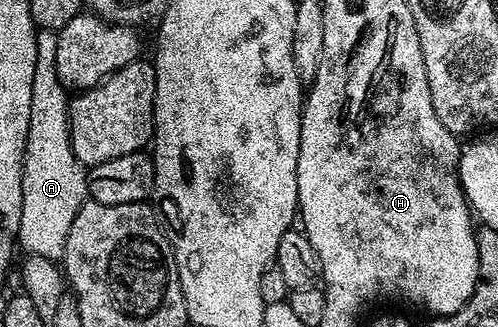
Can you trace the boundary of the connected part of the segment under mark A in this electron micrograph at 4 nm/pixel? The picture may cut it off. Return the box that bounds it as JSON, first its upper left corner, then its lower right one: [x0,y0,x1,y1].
[16,31,88,262]

